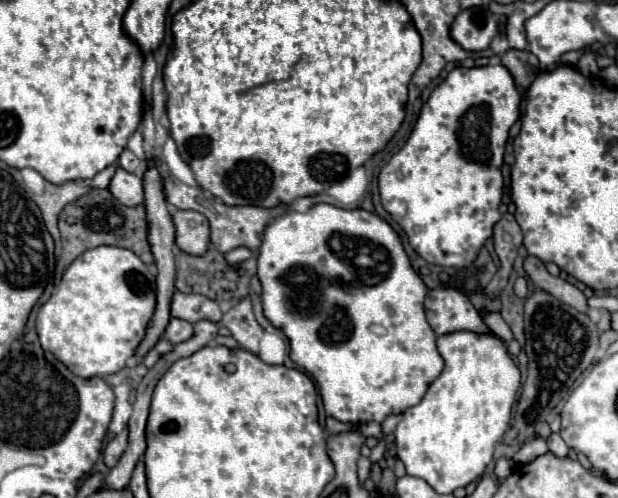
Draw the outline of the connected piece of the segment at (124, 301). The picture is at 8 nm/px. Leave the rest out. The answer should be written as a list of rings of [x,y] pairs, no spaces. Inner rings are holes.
[[[101,245],[79,255],[63,273],[59,287],[37,315],[37,333],[41,347],[53,353],[77,377],[105,377],[125,367],[127,357],[135,353],[145,337],[147,323],[155,313],[155,275],[129,249]]]

